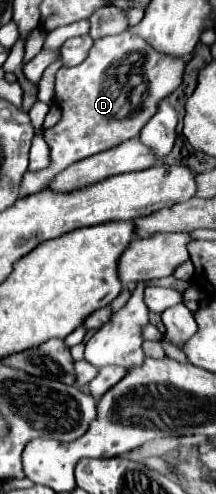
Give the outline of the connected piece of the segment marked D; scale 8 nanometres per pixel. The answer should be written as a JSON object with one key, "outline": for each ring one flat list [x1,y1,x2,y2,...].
{"outline":[[127,31,97,39,83,63,61,67,55,73,55,101,61,107,61,119,55,127,45,129,51,163,41,171,27,171,19,195,37,193,69,165,137,137,143,125,155,115,159,101,181,85,183,69,183,59,161,55]]}

